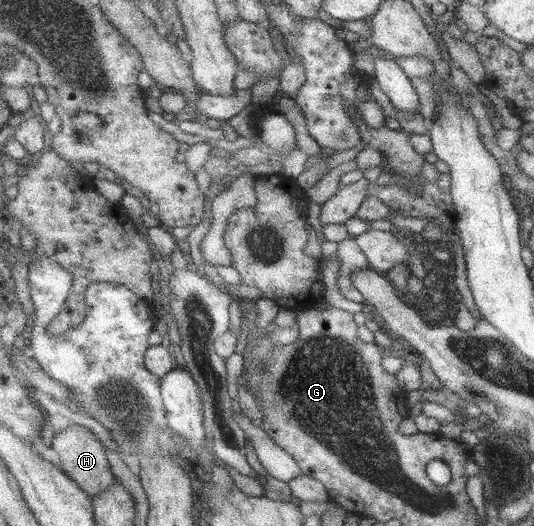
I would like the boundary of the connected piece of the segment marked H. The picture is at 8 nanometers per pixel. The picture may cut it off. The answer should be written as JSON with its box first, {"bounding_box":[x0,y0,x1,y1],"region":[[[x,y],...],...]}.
{"bounding_box":[52,424,116,499],"region":[[[71,424],[63,433],[52,440],[52,448],[62,462],[62,469],[71,479],[74,479],[93,499],[104,493],[116,482],[116,475],[111,469],[107,449],[95,437],[95,432],[79,424]]]}

